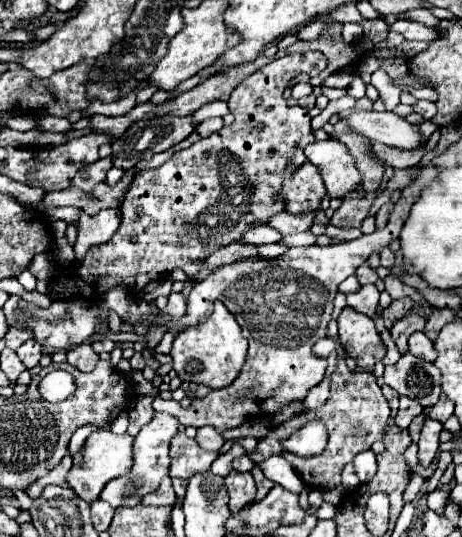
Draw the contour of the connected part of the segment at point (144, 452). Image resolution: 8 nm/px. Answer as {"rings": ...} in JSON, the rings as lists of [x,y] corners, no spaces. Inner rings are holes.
{"rings":[[[155,413],[151,423],[147,423],[139,435],[135,437],[135,445],[133,445],[133,469],[129,475],[125,477],[117,477],[113,481],[109,481],[105,485],[105,489],[101,491],[99,499],[107,501],[113,507],[133,507],[141,503],[141,497],[145,493],[151,493],[153,489],[157,489],[157,485],[161,483],[161,479],[169,473],[169,441],[177,435],[177,427],[179,421],[173,415],[167,413]]]}

